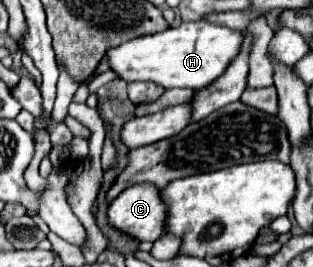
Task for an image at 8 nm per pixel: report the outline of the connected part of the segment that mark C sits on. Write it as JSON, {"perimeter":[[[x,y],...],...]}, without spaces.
{"perimeter":[[[135,184],[123,190],[109,206],[109,222],[139,242],[155,242],[163,236],[165,214],[167,206],[159,198],[159,188],[151,184]]]}

